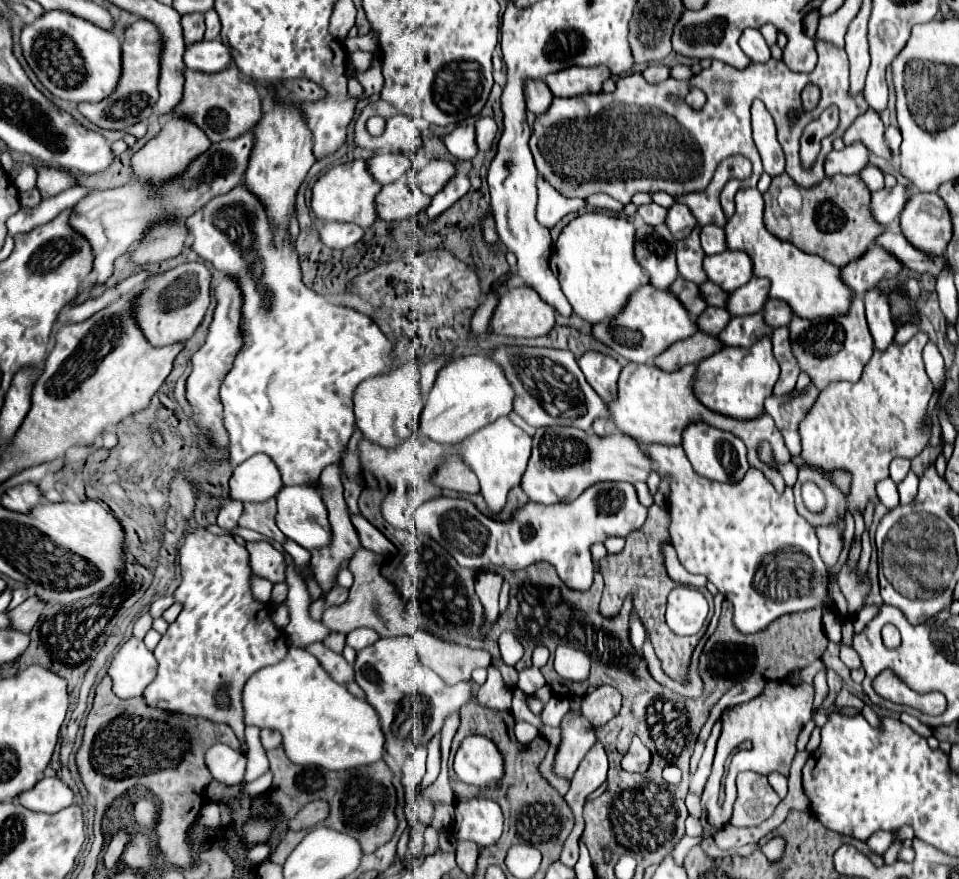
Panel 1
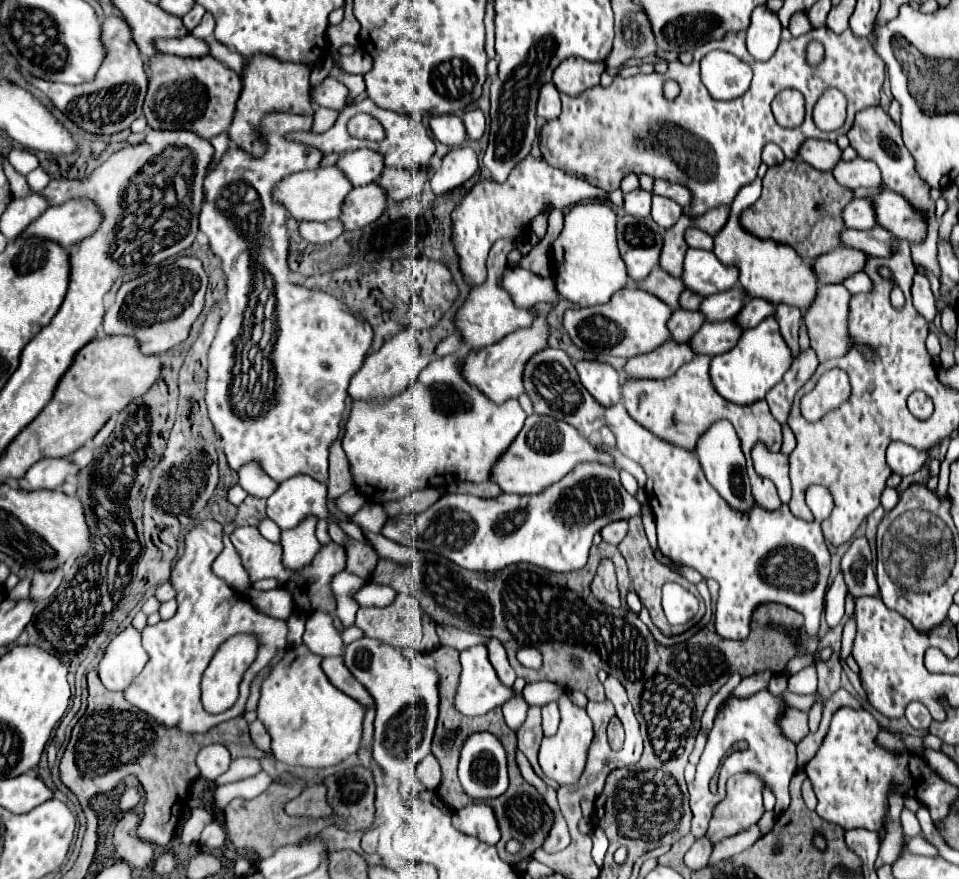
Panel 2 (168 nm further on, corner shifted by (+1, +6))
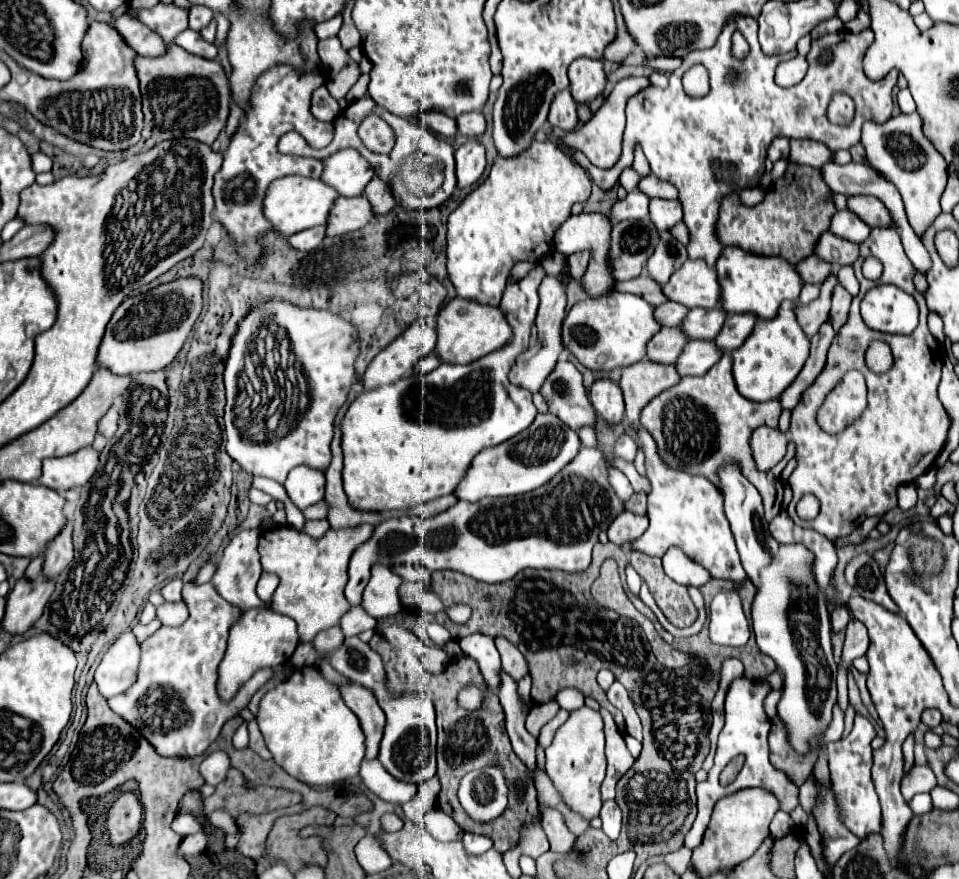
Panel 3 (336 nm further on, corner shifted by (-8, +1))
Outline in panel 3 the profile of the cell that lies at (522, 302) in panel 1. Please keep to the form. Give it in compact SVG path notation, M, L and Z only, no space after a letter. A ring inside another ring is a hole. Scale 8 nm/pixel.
M452 298L446 302L446 306L438 312L436 330L438 330L438 342L434 352L440 358L440 362L446 364L470 364L502 348L504 344L510 342L512 336L512 330L500 308L482 306L478 302L468 302L462 298Z

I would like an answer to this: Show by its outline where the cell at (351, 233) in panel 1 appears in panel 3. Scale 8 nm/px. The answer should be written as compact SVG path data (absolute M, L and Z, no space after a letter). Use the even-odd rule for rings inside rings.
M326 226L308 228L308 230L302 230L302 232L294 234L294 236L290 236L290 238L288 238L288 244L290 244L294 250L304 250L304 252L308 252L308 250L314 250L314 248L322 242L322 238L326 236L324 232L326 232Z

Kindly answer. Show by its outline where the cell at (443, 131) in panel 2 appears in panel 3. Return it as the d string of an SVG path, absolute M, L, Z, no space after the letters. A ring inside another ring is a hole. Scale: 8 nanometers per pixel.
M420 112L420 118L436 134L450 136L450 138L456 136L456 120L450 116L446 116L442 112Z

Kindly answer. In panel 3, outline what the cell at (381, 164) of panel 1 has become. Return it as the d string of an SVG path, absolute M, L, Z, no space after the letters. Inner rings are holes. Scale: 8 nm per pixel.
M342 148L324 160L324 170L320 178L340 196L350 198L360 196L372 176L374 170L358 150Z

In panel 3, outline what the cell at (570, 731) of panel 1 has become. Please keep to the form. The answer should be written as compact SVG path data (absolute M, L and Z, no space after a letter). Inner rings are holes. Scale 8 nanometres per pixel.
M584 706L570 714L570 718L558 728L554 742L546 748L546 774L550 776L558 794L562 796L562 802L588 822L598 816L600 806L602 806L600 784L606 776L602 728L604 724L602 724L600 712Z

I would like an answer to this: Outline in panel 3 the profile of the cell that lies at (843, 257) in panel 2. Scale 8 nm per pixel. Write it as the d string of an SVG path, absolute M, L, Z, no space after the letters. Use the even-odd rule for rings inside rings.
M808 256L806 260L802 260L802 264L796 266L796 272L800 274L802 282L810 282L810 284L822 284L822 280L826 280L832 274L830 264L814 256Z

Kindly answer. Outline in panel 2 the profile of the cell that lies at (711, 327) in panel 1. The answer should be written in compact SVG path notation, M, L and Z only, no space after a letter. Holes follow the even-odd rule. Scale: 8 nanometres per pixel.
M679 309L679 311L673 311L673 317L669 319L669 331L671 331L671 337L679 343L683 341L689 341L697 329L701 329L701 325L705 323L707 319L701 315L701 311L685 311L685 309Z

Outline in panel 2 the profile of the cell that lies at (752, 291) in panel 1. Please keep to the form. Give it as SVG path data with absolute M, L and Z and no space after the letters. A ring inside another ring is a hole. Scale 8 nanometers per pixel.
M733 287L729 291L705 297L699 311L707 317L707 321L727 321L733 319L737 311L741 311L743 301L745 301L745 291Z

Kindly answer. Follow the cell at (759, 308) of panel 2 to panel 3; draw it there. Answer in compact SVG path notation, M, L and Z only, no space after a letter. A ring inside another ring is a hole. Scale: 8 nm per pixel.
M752 314L728 316L720 334L714 338L714 344L724 352L732 352L734 348L740 348L744 340L750 336L754 324L756 324L756 318Z

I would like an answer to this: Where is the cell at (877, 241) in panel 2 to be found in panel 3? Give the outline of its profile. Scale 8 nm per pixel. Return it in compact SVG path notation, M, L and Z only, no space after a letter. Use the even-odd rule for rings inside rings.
M824 232L818 238L818 244L814 248L814 256L832 264L834 268L840 268L840 266L852 264L858 258L858 246L834 236L832 232Z

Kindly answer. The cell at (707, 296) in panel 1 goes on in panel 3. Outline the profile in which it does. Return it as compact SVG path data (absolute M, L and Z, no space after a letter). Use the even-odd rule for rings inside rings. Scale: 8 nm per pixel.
M666 302L654 310L654 318L660 326L678 326L682 318L688 314L688 308L676 302Z

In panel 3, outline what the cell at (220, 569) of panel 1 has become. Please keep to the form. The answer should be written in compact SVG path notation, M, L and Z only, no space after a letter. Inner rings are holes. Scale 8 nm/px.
M192 582L184 584L182 596L190 608L188 620L178 628L162 626L148 640L144 640L140 646L142 654L140 654L136 682L120 696L114 696L108 700L110 710L114 710L116 716L122 716L122 720L126 720L128 724L134 724L134 728L138 728L142 732L142 736L146 740L150 740L150 744L154 746L154 750L160 756L172 756L172 758L190 758L190 756L202 754L218 738L224 722L238 716L238 710L246 708L250 698L254 696L254 692L272 676L270 668L258 670L246 684L242 684L242 688L234 694L232 700L222 700L216 690L218 664L224 658L230 624L234 620L238 620L242 610L234 608L230 602L226 602L222 596L218 596L218 592L214 590L212 584L202 584L202 586L194 586ZM154 684L174 684L174 692L182 700L182 710L190 716L186 720L186 724L172 728L166 734L152 732L138 718L140 696L146 694L148 686L154 686Z

